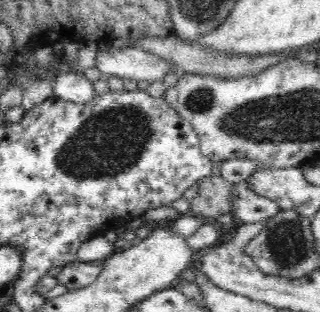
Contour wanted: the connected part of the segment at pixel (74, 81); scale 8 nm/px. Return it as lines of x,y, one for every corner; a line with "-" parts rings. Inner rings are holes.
61,72
53,82
54,96
73,103
87,103
94,99
93,83
81,72

